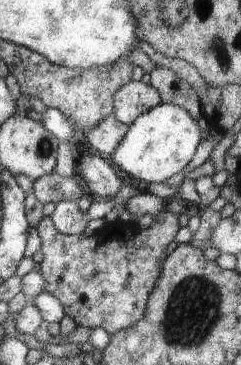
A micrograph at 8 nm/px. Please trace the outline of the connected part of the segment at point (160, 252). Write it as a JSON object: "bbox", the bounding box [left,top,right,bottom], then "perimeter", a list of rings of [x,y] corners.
{"bbox":[35,210,179,335],"perimeter":[[[166,210],[159,212],[148,228],[141,228],[132,221],[124,224],[117,220],[105,224],[104,228],[90,236],[86,233],[65,235],[55,227],[50,216],[42,217],[35,227],[35,236],[42,239],[41,251],[44,258],[43,263],[37,267],[46,281],[44,292],[50,293],[62,303],[65,314],[77,326],[104,329],[109,335],[134,327],[145,315],[147,300],[159,282],[163,264],[169,255],[167,246],[175,239],[179,228],[178,217]]]}

